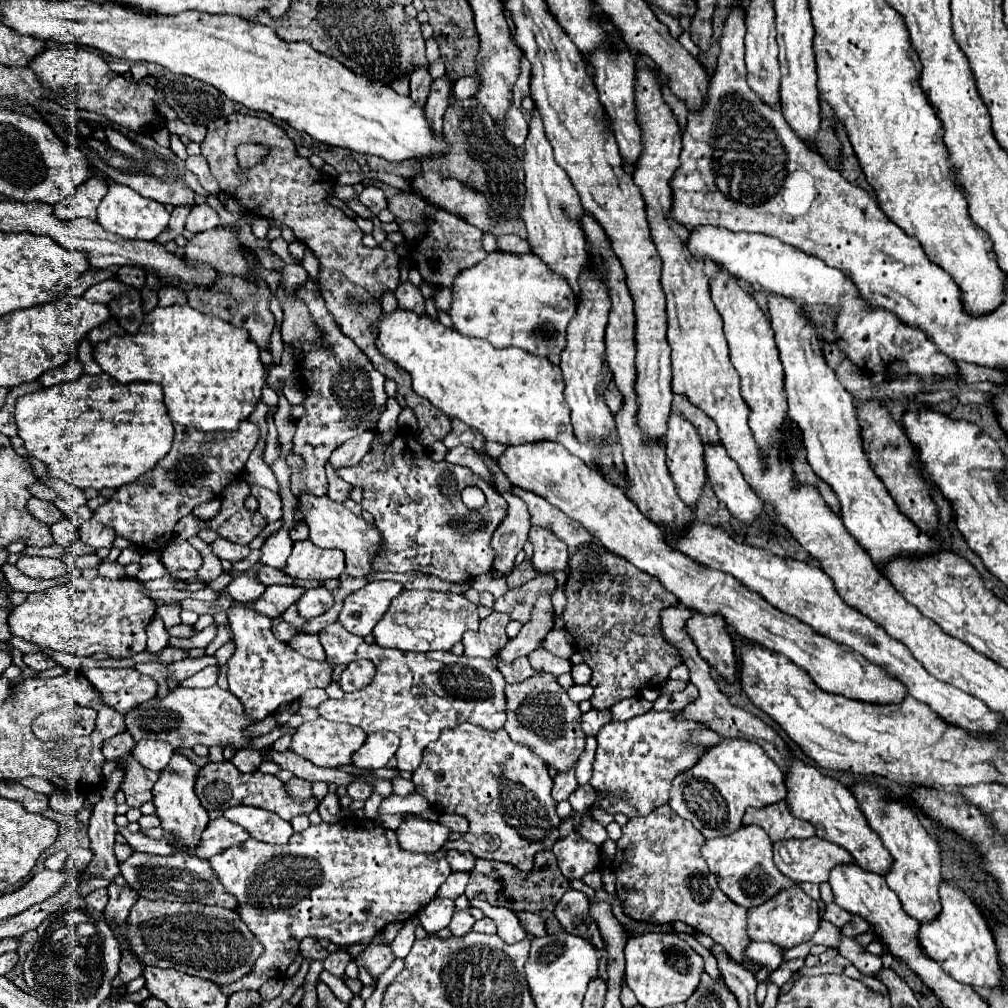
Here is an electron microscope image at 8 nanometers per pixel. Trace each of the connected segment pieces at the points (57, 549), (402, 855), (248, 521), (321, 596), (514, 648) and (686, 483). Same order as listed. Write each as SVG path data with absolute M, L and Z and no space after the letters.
M54 543L48 547L41 547L41 548L38 548L36 546L26 547L22 555L45 556L45 557L61 559L64 553L65 553L65 550L63 549L63 547Z
M344 818L334 824L322 822L310 826L300 834L292 834L284 846L268 846L266 842L248 838L244 846L232 846L232 850L210 858L210 866L226 892L238 898L238 914L242 922L264 946L264 952L248 974L234 984L220 986L226 996L238 990L258 990L270 978L284 978L286 968L298 954L300 940L306 936L328 938L342 948L370 942L386 924L404 922L416 916L432 898L436 898L440 884L450 874L450 864L444 858L430 860L424 854L402 850L396 842L394 830L382 828L364 818Z
M244 480L226 486L224 494L220 494L220 514L216 516L216 522L212 522L212 530L236 544L250 544L266 526L260 512L246 510L244 500L248 494L250 486Z
M320 586L320 588L312 588L306 590L302 594L302 598L298 600L298 612L302 618L314 618L324 614L326 610L330 610L334 606L334 596L328 588Z
M538 598L534 612L532 612L532 620L528 624L524 624L524 628L520 630L520 634L516 638L512 638L498 654L496 658L504 664L512 664L516 658L520 656L528 656L532 650L536 650L536 646L540 646L540 642L546 638L546 634L552 628L552 602L550 598Z
M674 414L670 416L668 422L668 434L666 434L666 464L670 470L670 476L676 484L676 490L682 498L682 502L688 502L688 506L692 506L694 502L698 502L702 486L706 482L706 470L704 470L704 444L700 440L700 434L696 432L696 428L692 426L692 422L688 422L682 414Z

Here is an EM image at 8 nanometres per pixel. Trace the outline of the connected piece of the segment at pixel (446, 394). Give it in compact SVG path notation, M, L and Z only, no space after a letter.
M396 308L392 312L382 312L376 318L376 322L372 324L372 328L378 332L376 348L380 350L380 354L386 356L388 360L392 360L396 366L404 368L412 376L414 392L418 396L430 400L448 418L458 418L464 424L476 428L486 440L500 442L504 446L524 444L524 442L532 442L532 440L560 442L566 450L570 450L572 454L582 458L588 466L594 466L592 458L596 458L596 454L610 452L610 454L614 454L614 462L616 462L618 470L624 474L624 460L620 454L620 442L618 442L616 432L610 436L608 446L580 444L576 440L576 436L572 432L572 424L570 424L568 404L564 402L564 396L562 396L564 380L562 380L560 366L552 364L548 358L532 356L520 348L498 350L488 340L462 336L460 332L450 330L448 326L444 326L442 322L434 320L428 314L416 314L416 312L404 310L404 308Z

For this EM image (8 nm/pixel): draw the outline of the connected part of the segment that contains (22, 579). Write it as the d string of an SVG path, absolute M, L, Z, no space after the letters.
M4 564L1 567L7 582L14 591L34 593L68 581L68 576L57 579L33 579L22 574L15 565Z

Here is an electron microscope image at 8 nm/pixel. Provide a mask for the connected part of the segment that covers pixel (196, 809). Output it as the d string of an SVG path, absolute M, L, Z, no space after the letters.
M174 752L170 764L164 770L160 770L160 778L152 790L152 794L154 794L152 802L156 808L156 816L160 818L160 826L164 830L172 830L172 834L176 834L176 838L180 838L180 842L184 842L184 846L196 846L204 826L208 824L208 812L200 804L200 798L196 796L196 790L194 790L200 768L202 766L194 764L188 756Z

